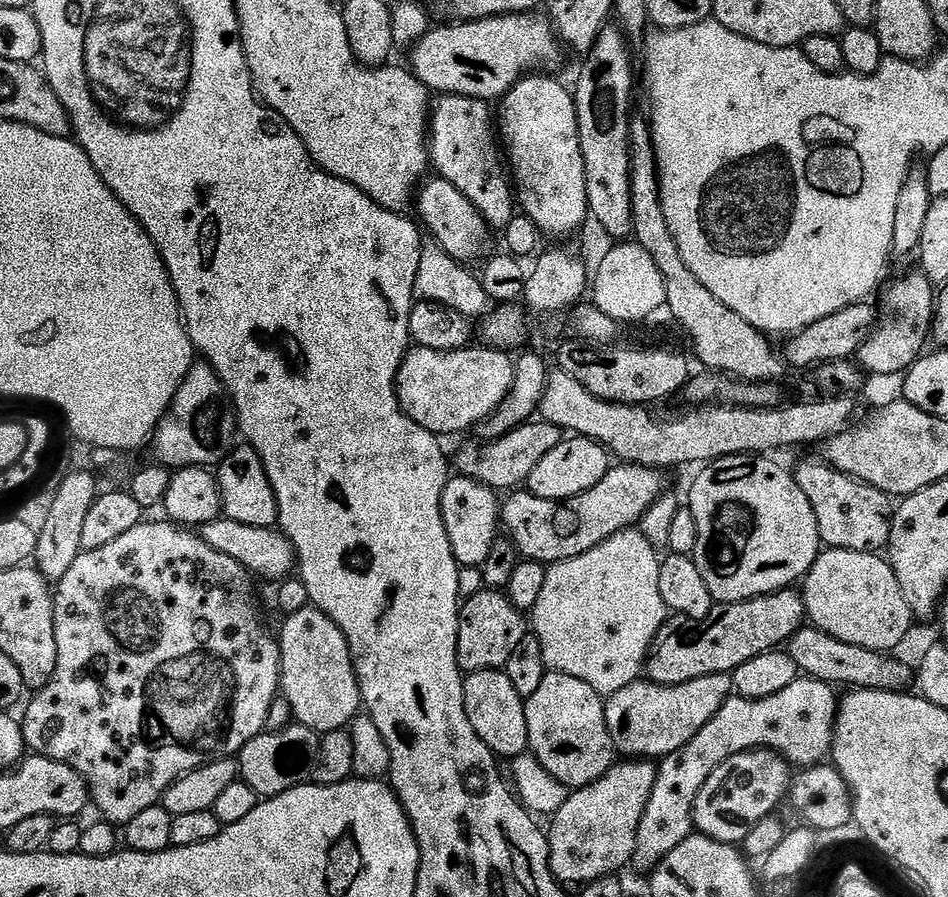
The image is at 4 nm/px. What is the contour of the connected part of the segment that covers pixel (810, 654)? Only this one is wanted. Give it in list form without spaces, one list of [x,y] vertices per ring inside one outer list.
[[[805,626],[797,630],[788,640],[786,651],[790,658],[794,658],[797,669],[799,669],[805,677],[821,680],[833,686],[849,684],[847,687],[852,690],[857,688],[873,688],[874,690],[882,690],[883,692],[902,692],[905,691],[914,680],[913,669],[911,667],[908,669],[902,661],[895,660],[895,655],[871,652],[862,646],[850,646],[838,638],[827,636],[820,628]]]

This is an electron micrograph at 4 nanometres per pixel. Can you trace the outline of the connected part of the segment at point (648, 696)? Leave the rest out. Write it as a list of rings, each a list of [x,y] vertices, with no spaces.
[[[723,672],[694,678],[690,682],[682,682],[678,686],[662,686],[641,678],[605,699],[604,713],[606,714],[608,737],[612,740],[613,749],[619,755],[621,752],[621,757],[624,758],[669,756],[682,746],[686,746],[686,742],[690,742],[690,738],[694,738],[694,734],[698,734],[698,730],[702,730],[702,726],[706,726],[706,722],[710,722],[710,718],[714,718],[714,714],[718,714],[720,707],[728,701],[731,695],[733,695],[731,675]]]

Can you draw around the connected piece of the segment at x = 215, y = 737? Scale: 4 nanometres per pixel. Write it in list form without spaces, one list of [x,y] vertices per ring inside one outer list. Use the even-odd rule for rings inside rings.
[[[141,522],[138,526],[134,526],[134,530],[129,530],[127,534],[122,534],[122,538],[117,538],[114,542],[109,542],[107,546],[102,546],[102,550],[90,550],[89,552],[81,552],[78,558],[74,558],[74,566],[70,566],[70,570],[66,570],[66,574],[55,585],[54,599],[54,638],[58,642],[58,660],[54,666],[54,672],[46,687],[39,689],[35,693],[36,696],[28,704],[28,709],[22,717],[22,725],[24,732],[25,745],[35,755],[45,756],[51,760],[62,762],[66,766],[70,766],[81,778],[86,782],[88,787],[88,795],[91,803],[96,804],[96,808],[101,812],[103,819],[113,826],[123,826],[130,822],[130,818],[135,818],[138,814],[142,814],[142,810],[150,810],[157,807],[163,799],[164,792],[171,786],[180,776],[185,776],[187,772],[192,772],[196,768],[202,767],[204,764],[212,764],[215,760],[226,760],[235,757],[242,750],[242,746],[246,746],[246,742],[250,742],[255,736],[265,731],[268,720],[268,711],[272,708],[272,699],[278,696],[281,691],[280,687],[280,646],[275,635],[272,636],[264,629],[264,624],[260,621],[260,608],[256,605],[256,588],[253,577],[238,562],[234,562],[234,558],[229,558],[227,554],[218,554],[218,550],[214,550],[214,546],[210,546],[195,531],[189,530],[187,527],[171,522],[163,522],[164,524],[148,524],[149,522]]]

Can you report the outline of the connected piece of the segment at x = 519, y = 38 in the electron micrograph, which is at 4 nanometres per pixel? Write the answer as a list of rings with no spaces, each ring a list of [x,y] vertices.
[[[513,14],[492,16],[489,20],[470,20],[448,24],[445,28],[433,27],[421,40],[411,45],[413,76],[425,84],[433,93],[469,96],[472,100],[496,102],[529,74],[548,74],[560,64],[562,45],[554,38],[552,25],[543,15]]]

